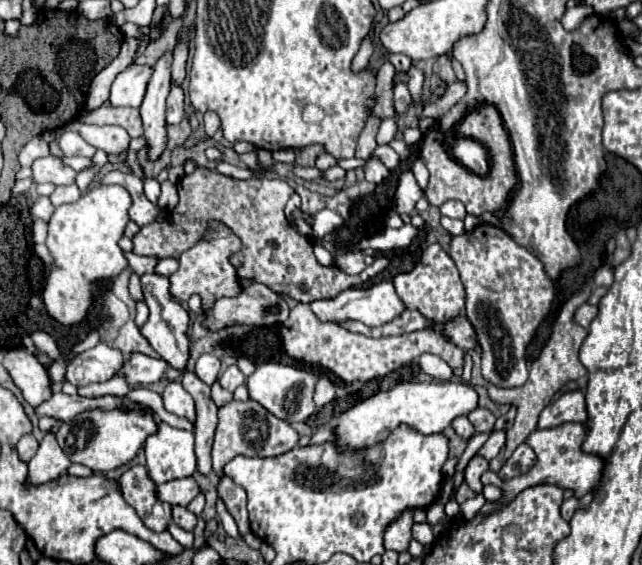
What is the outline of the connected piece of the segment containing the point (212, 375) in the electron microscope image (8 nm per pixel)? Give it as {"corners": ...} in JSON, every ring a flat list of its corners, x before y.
{"corners":[[202,354,196,362,196,376,208,386,212,386,218,380,218,374,220,374,220,360,212,354]]}

